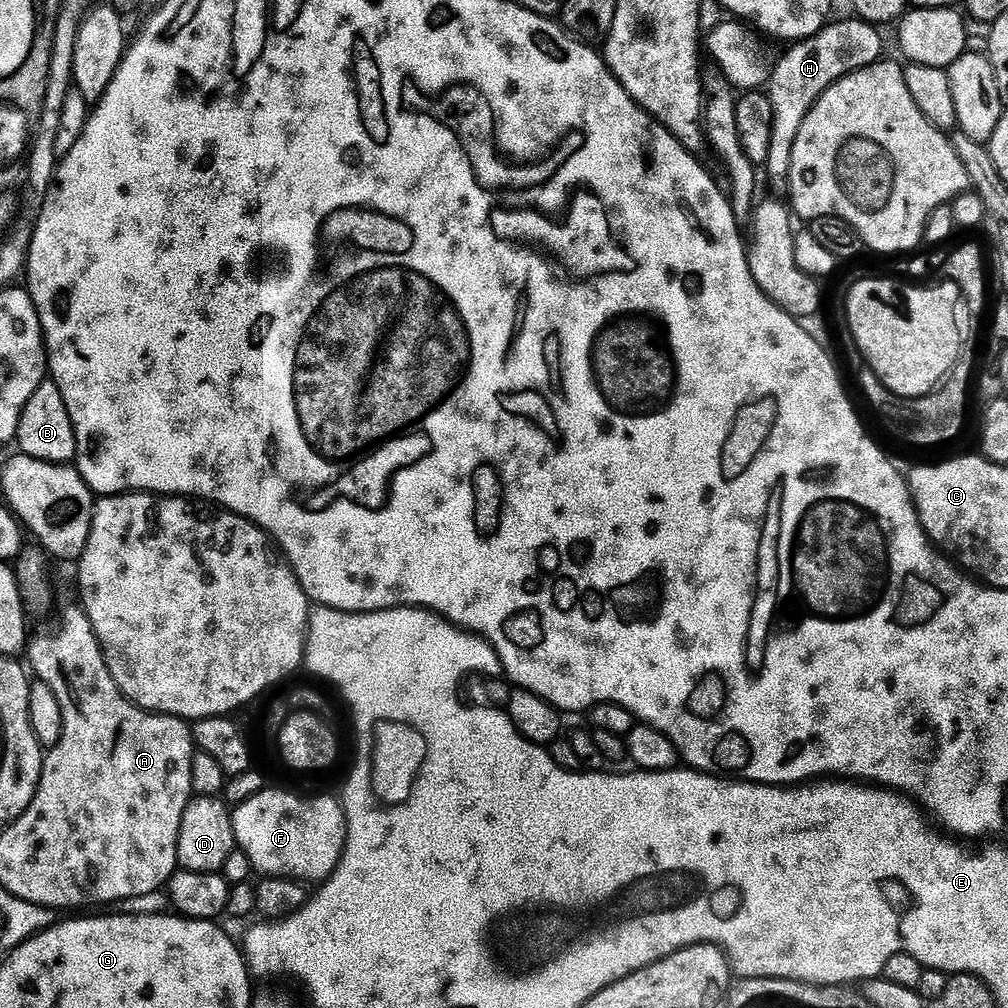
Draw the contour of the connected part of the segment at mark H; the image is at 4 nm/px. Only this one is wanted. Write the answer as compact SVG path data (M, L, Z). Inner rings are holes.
M862 19L840 20L829 22L818 34L809 40L802 40L791 45L792 48L771 69L770 95L776 117L772 123L772 145L768 151L767 171L787 173L792 161L794 138L802 130L806 114L818 102L818 98L834 82L843 76L875 64L885 55L884 36L879 27L867 24Z

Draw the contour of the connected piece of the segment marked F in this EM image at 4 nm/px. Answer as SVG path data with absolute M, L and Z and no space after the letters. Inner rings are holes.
M275 786L254 794L245 804L232 812L232 825L236 831L236 843L252 859L252 867L257 873L265 872L268 878L297 876L300 880L323 882L340 865L344 856L344 844L348 841L348 820L344 816L344 805L339 799L316 796L313 800L303 800L292 792L279 792Z

